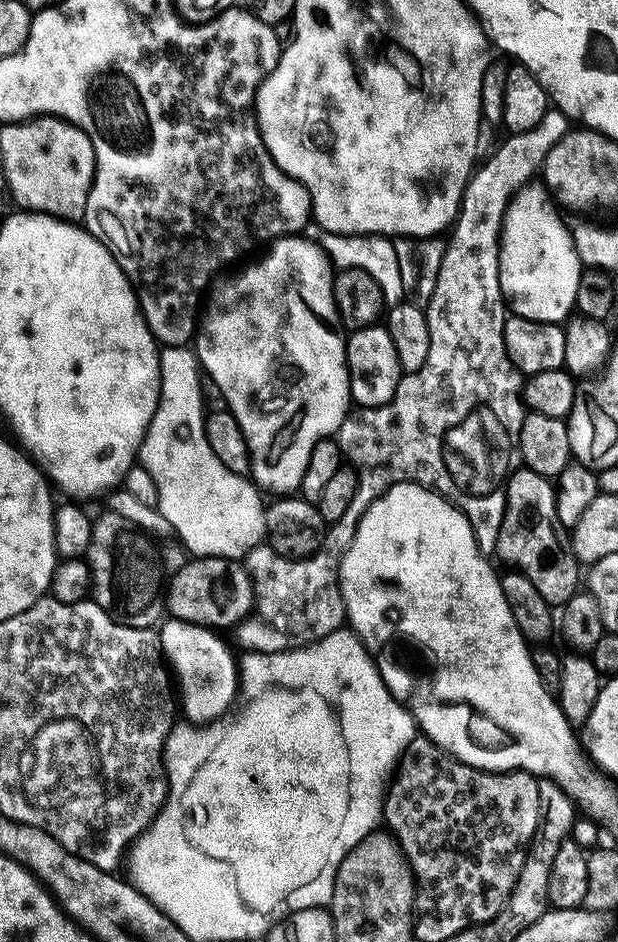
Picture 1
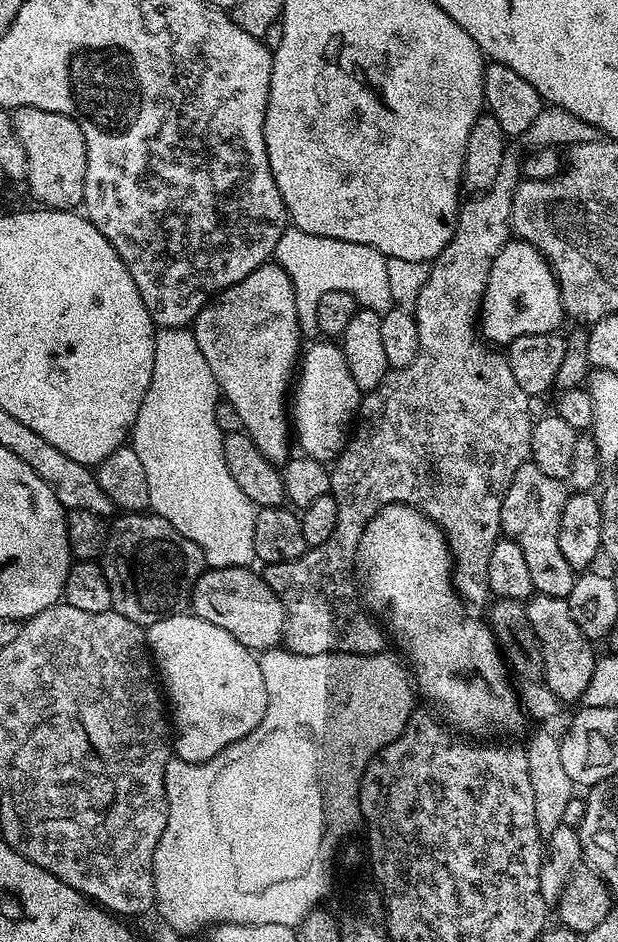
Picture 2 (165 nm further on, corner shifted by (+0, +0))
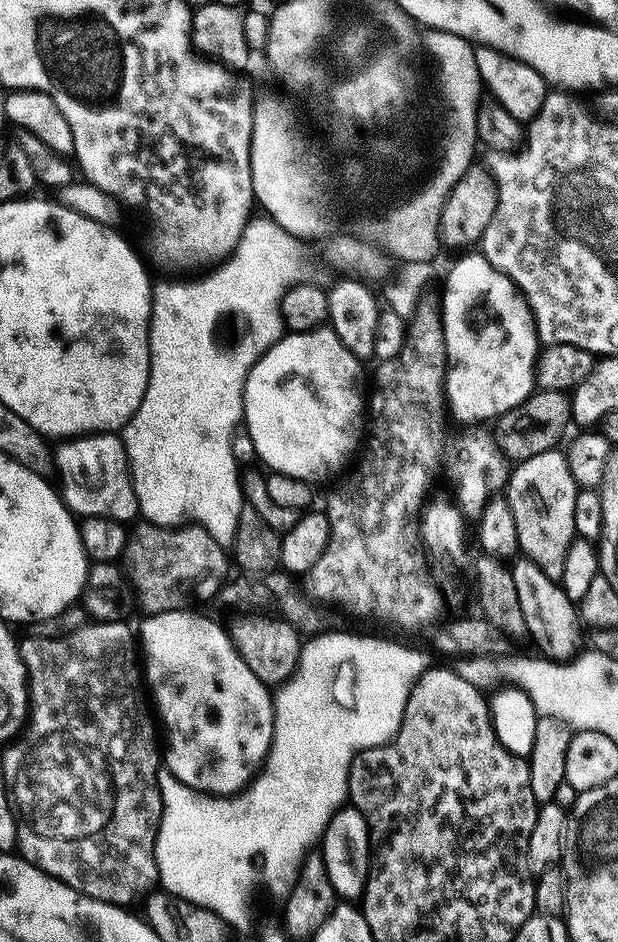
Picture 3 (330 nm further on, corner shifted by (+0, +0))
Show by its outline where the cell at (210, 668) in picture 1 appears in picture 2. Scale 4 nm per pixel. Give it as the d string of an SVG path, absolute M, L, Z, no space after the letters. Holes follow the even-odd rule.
M169 614L158 622L147 625L146 639L155 667L162 677L167 699L170 701L175 755L186 762L201 764L214 758L234 742L246 738L260 725L266 714L268 691L262 678L257 653L253 649L242 646L238 638L222 630L222 626L214 626L214 622L206 622L195 614L176 615Z

